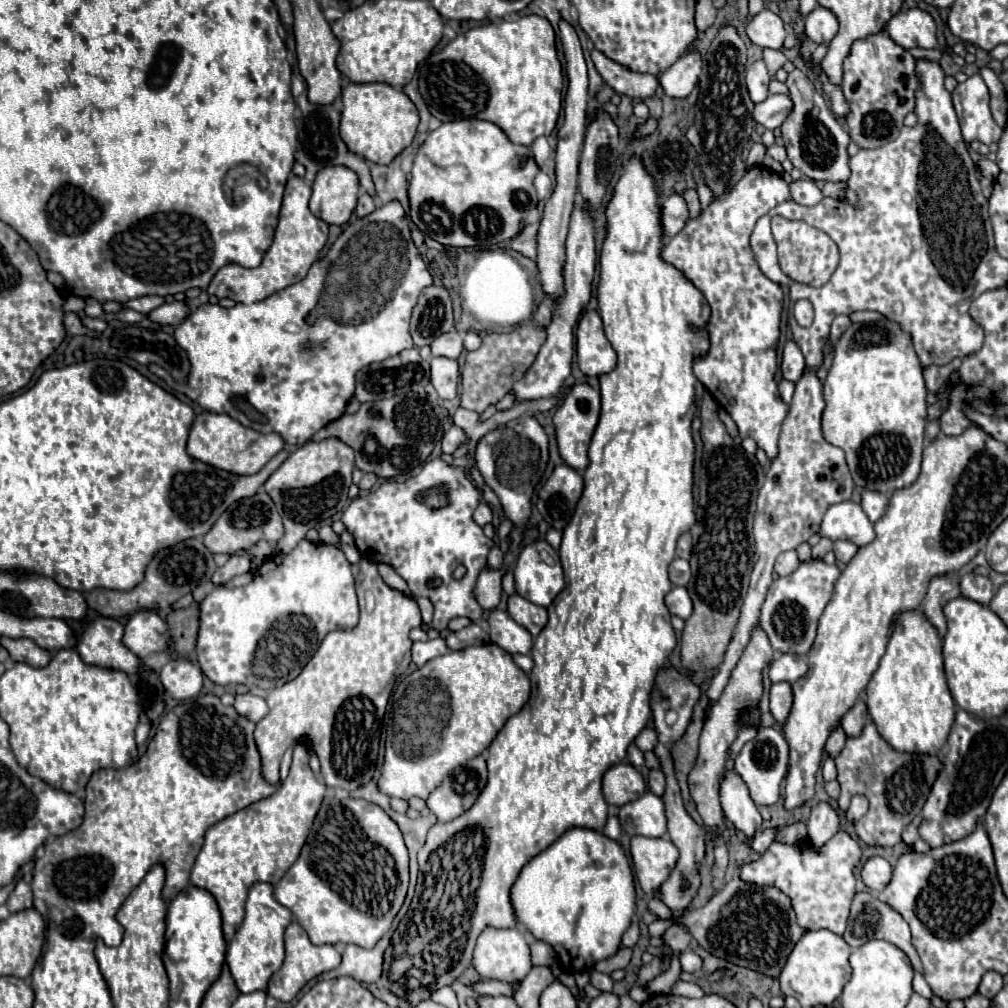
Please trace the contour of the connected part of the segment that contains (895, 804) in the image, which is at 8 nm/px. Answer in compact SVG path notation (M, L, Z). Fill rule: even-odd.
M869 720L859 736L847 736L843 750L835 756L839 770L839 808L847 810L849 798L863 794L869 800L869 812L855 822L855 834L873 846L895 846L901 842L903 828L921 812L933 782L943 770L943 758L935 754L907 754L893 750L883 736L877 732L875 724Z

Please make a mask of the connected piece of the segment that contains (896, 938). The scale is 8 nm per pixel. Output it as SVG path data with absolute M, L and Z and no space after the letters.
M857 892L855 898L853 898L853 904L851 904L851 918L849 918L849 924L847 924L847 930L843 934L845 942L851 946L851 948L857 948L861 944L865 944L867 940L871 938L881 938L881 940L887 940L895 946L899 946L911 960L915 972L923 972L923 966L921 966L921 960L919 960L919 954L917 950L913 948L911 944L911 932L909 932L909 924L903 920L903 916L899 912L895 912L889 904L881 902L873 892Z

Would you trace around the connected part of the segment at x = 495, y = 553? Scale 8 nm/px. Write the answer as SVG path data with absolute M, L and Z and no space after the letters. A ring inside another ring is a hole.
M495 546L491 552L489 552L489 558L487 558L487 568L491 570L499 570L503 566L503 552L499 546Z

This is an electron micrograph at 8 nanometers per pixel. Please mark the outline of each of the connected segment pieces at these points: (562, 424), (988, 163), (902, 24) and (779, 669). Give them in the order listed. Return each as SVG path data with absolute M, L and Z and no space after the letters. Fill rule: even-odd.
M575 384L571 388L571 392L565 396L563 404L557 408L555 416L553 416L553 424L555 424L555 434L557 434L557 446L559 446L559 454L561 458L577 470L585 470L589 460L587 460L587 448L593 436L593 428L597 426L597 416L599 416L599 408L601 408L601 396L595 388L591 388L589 384Z
M983 158L983 160L979 160L977 163L977 168L985 178L990 180L995 180L1000 173L1000 169L997 163L988 158Z
M905 10L897 12L885 26L889 36L903 46L909 48L935 48L937 36L935 36L935 22L933 18L923 10Z
M779 654L769 668L771 682L795 682L807 672L807 662L799 654Z

